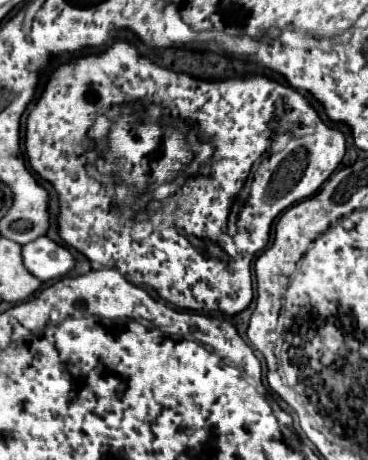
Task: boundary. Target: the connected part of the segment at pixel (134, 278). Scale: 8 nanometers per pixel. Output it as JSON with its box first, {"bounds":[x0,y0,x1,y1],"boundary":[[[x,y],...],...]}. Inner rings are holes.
{"bounds":[25,38,345,316],"boundary":[[[117,38],[109,48],[99,54],[89,54],[81,58],[73,58],[55,66],[49,74],[43,94],[31,104],[27,116],[27,132],[25,132],[25,152],[29,166],[47,180],[57,192],[59,200],[59,216],[57,216],[57,232],[59,238],[89,258],[95,266],[110,263],[111,268],[123,272],[127,280],[141,287],[150,287],[157,296],[172,306],[193,310],[193,312],[213,312],[221,316],[235,316],[243,312],[253,300],[251,288],[251,260],[263,250],[269,242],[269,232],[273,224],[273,210],[287,210],[289,206],[275,206],[273,200],[277,196],[313,196],[317,188],[331,176],[331,172],[339,166],[345,156],[345,136],[337,126],[331,126],[321,120],[319,112],[309,104],[309,100],[291,86],[285,86],[265,74],[245,74],[233,76],[227,80],[197,80],[189,74],[173,72],[163,68],[143,56],[137,44]],[[139,98],[149,98],[163,106],[165,114],[179,118],[195,118],[201,126],[201,134],[215,142],[217,150],[213,156],[213,164],[201,168],[199,178],[189,178],[183,188],[169,196],[163,202],[151,202],[145,212],[141,212],[135,220],[115,220],[115,212],[111,210],[113,200],[109,192],[103,192],[101,184],[87,176],[83,162],[83,148],[79,146],[87,130],[95,122],[99,114],[105,114],[111,104],[125,104]],[[279,132],[291,132],[285,148],[277,152],[271,150]],[[253,172],[253,186],[245,206],[239,212],[239,232],[229,238],[227,234],[227,218],[233,202],[237,200],[235,192],[239,192],[249,174]]]}

